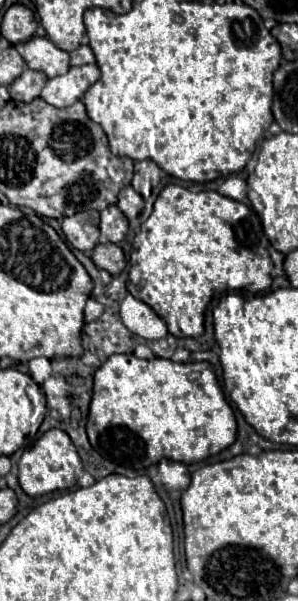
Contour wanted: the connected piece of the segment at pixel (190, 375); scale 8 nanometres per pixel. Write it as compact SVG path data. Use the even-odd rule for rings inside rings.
M133 354L109 356L107 362L95 372L93 400L87 424L91 446L113 464L133 470L145 470L147 466L157 464L161 458L193 464L229 448L237 438L237 420L211 368L213 366L209 362L177 364L165 358L141 360Z

